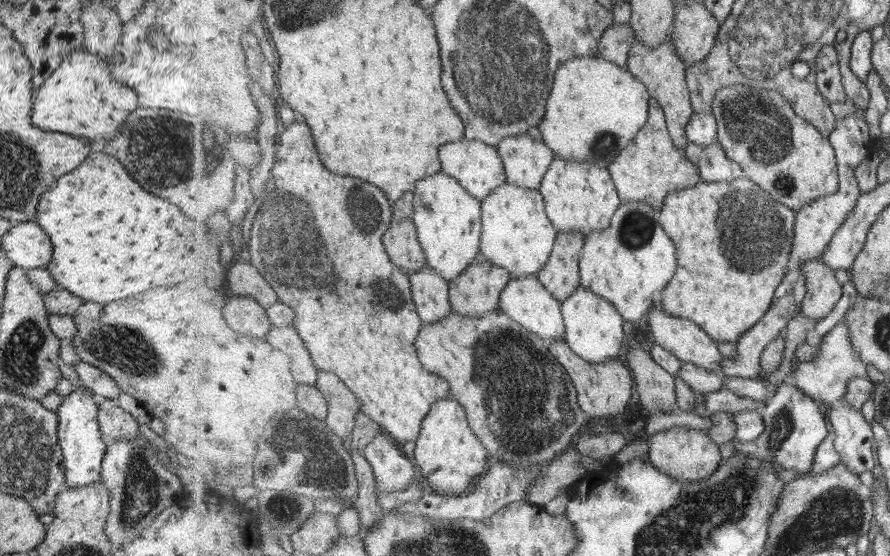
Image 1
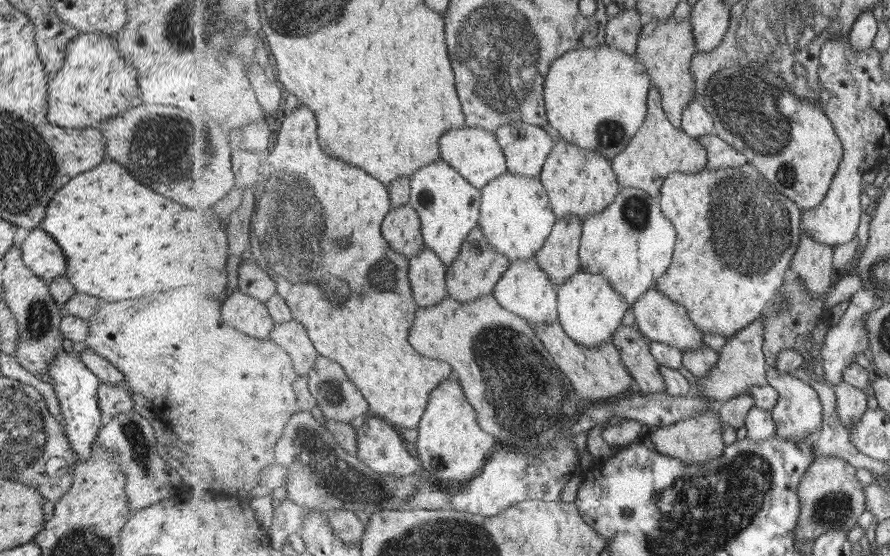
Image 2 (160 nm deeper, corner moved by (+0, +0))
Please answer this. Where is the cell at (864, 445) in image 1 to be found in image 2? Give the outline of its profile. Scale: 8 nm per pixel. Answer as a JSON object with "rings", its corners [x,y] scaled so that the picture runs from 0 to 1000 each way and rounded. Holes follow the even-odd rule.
{"rings":[[[952,685],[942,687],[937,696],[942,716],[942,746],[954,777],[958,777],[962,759],[969,752],[974,734],[976,705],[963,698]]]}

